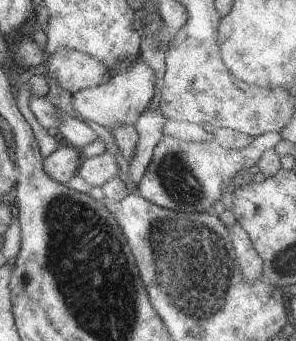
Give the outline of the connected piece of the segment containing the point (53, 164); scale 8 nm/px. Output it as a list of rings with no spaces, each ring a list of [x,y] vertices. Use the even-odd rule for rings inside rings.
[[[59,139],[59,146],[44,159],[45,172],[51,178],[63,185],[67,185],[70,178],[77,174],[77,169],[84,160],[82,150],[71,143]]]

